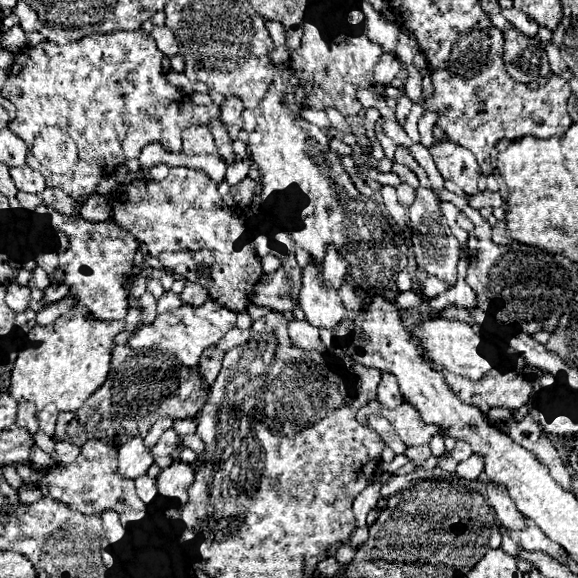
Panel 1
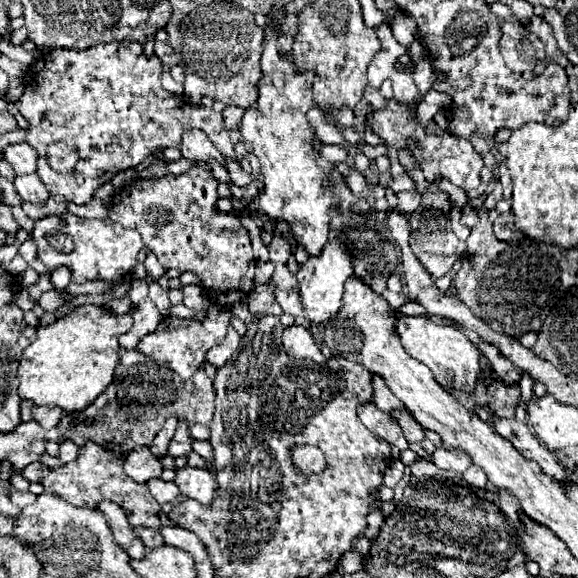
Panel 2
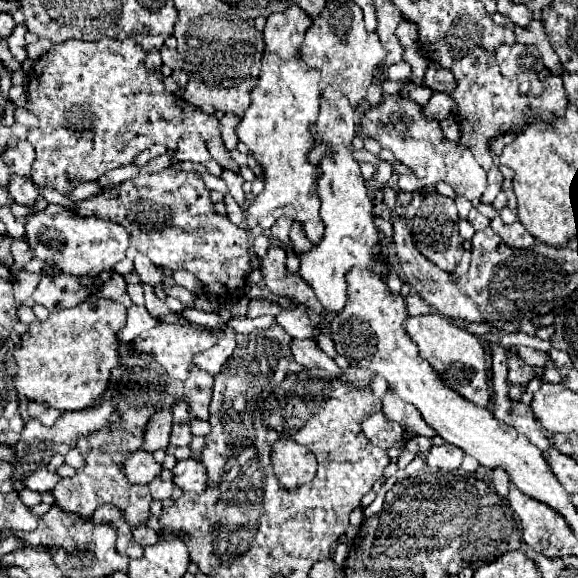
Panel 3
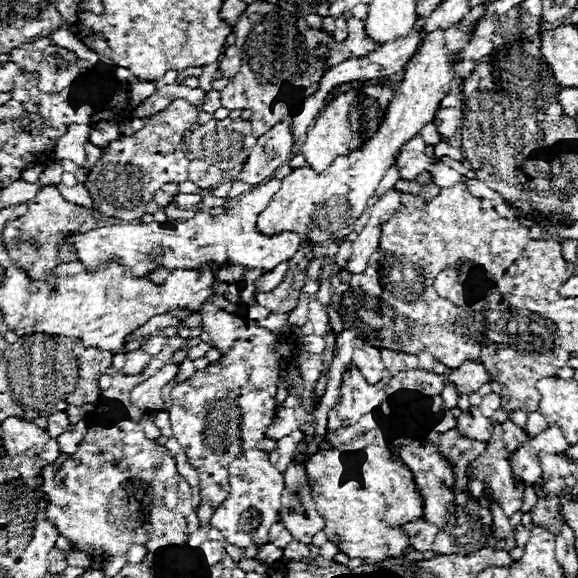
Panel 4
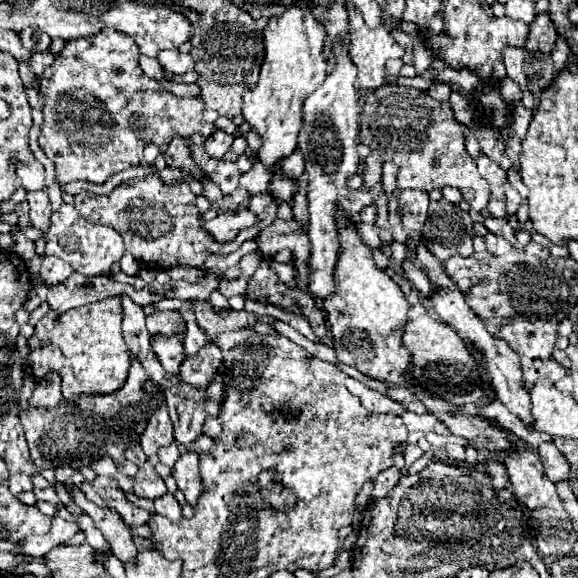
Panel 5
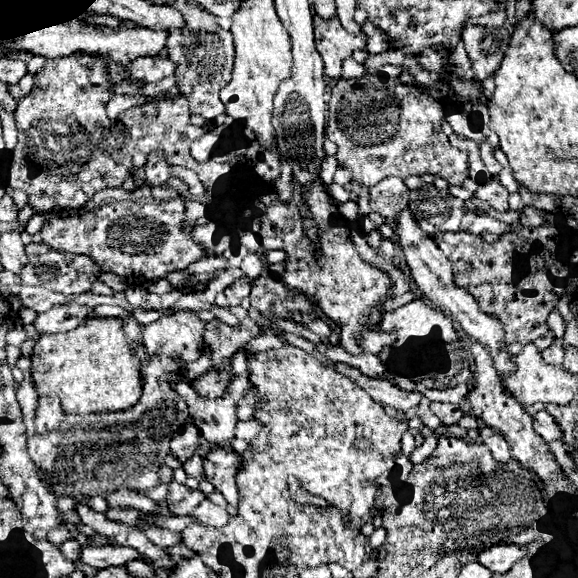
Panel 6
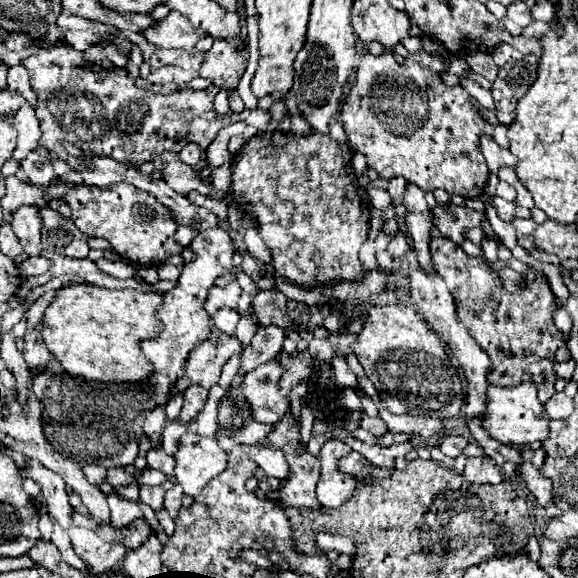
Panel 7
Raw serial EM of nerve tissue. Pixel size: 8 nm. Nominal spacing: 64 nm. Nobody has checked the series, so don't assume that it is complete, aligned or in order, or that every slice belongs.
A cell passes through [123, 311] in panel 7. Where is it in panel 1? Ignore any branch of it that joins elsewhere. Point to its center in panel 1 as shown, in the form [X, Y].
[67, 363]

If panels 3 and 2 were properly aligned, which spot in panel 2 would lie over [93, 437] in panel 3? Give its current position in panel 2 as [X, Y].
[93, 436]

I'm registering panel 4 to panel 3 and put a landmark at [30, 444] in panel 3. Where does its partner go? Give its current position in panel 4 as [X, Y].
[461, 544]

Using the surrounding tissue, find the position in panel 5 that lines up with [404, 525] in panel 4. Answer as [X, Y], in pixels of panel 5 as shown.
[55, 388]

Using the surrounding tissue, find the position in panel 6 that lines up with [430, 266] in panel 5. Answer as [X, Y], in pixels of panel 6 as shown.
[418, 249]

